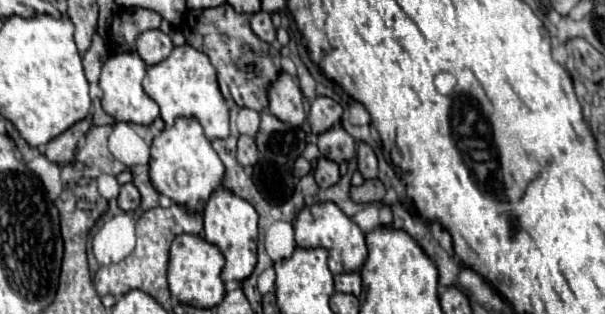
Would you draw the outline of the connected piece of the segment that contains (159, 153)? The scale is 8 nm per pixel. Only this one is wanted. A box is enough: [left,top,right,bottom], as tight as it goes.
[149,117,225,213]

